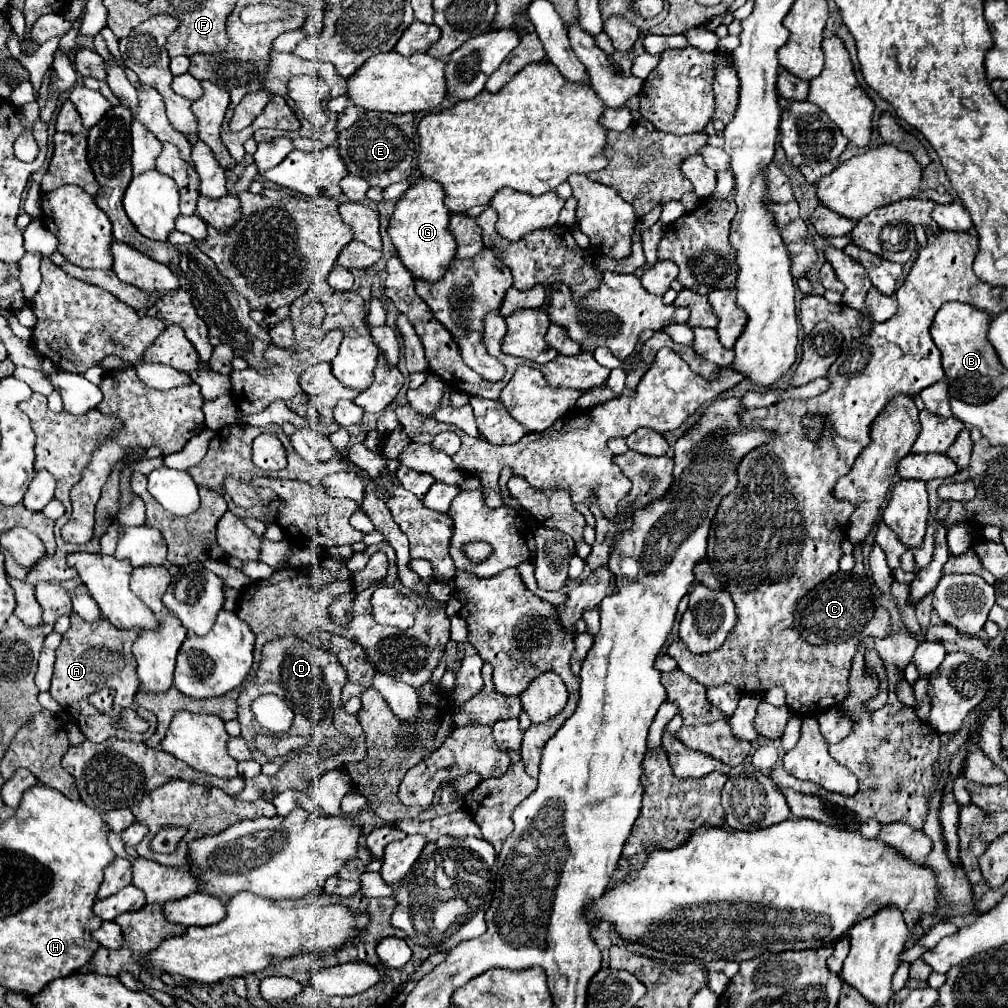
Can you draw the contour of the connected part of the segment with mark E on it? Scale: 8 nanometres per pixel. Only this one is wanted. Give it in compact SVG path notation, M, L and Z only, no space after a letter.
M364 113L350 129L338 133L338 151L352 175L366 179L370 185L380 189L406 181L412 173L416 143L414 143L414 115L394 113Z

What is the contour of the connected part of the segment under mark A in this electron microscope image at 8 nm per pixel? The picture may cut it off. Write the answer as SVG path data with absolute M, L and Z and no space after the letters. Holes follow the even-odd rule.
M72 613L72 625L62 635L62 643L56 653L54 663L54 675L52 675L52 687L50 695L62 705L62 709L72 715L72 719L78 723L86 739L94 743L102 743L110 737L118 739L130 739L130 741L146 741L156 731L156 721L148 721L150 729L146 733L128 733L128 731L110 731L110 721L114 721L122 709L132 707L136 709L134 695L140 689L140 679L136 675L136 659L132 655L132 643L138 637L136 629L118 629L108 623L108 619L98 619L96 623L88 623ZM100 689L114 689L114 711L112 713L100 713L96 707L90 705L88 697Z

